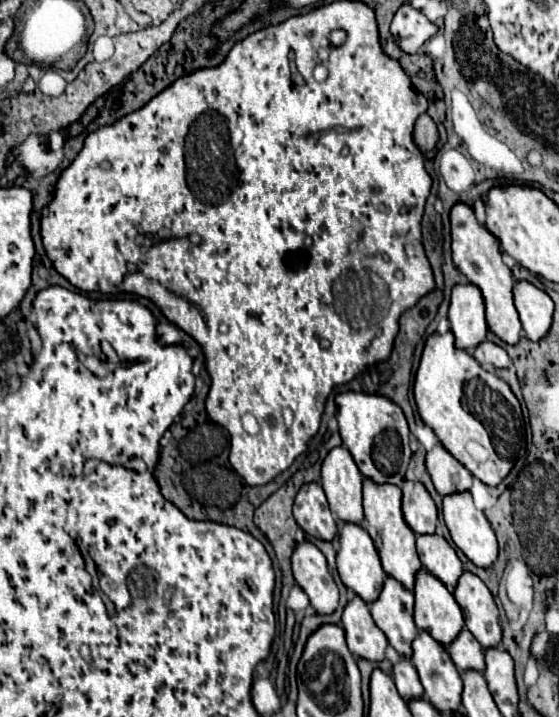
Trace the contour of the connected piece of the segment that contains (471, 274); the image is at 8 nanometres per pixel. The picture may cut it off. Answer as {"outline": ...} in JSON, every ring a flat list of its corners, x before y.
{"outline":[[459,201,453,205,451,213,449,213,449,221,451,221,451,249,453,249,453,263,457,265,457,269,461,273,465,273,465,277,469,279,469,283,477,285,481,289,481,295,485,299,485,313,487,313,487,325,489,329,505,343,509,345,517,345,519,343,519,333,521,333,521,321,517,315,517,309,513,305,513,273,511,269,503,263,503,251,501,251,501,243,497,243,497,237,477,221,475,211,471,205]]}

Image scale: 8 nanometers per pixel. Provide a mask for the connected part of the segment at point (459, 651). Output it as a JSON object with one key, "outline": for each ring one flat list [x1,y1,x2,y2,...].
{"outline":[[461,629,461,635,457,635,457,639,453,639,453,643,449,643,447,651,459,671,463,671,463,669,483,671,485,669,483,647,465,629]]}

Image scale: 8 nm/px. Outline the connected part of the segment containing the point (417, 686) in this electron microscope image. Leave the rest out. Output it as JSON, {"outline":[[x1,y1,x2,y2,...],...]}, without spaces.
{"outline":[[399,657,399,661,393,665,393,681,397,685,397,691,403,699,409,697,421,697,423,695,423,685,417,677,415,667,407,657]]}

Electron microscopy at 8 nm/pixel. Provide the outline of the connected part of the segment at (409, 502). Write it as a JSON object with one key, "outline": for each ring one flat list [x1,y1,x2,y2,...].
{"outline":[[403,481,403,517,415,533,433,533,437,507,423,483]]}

